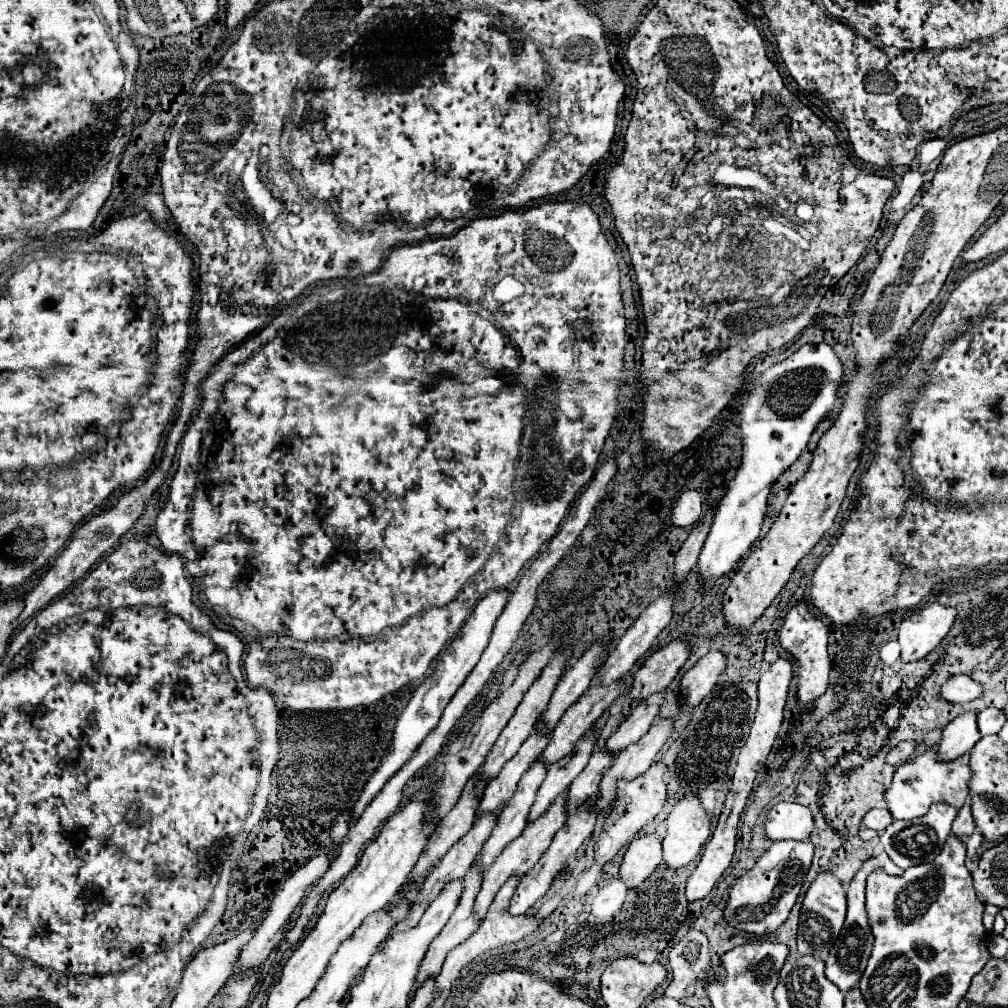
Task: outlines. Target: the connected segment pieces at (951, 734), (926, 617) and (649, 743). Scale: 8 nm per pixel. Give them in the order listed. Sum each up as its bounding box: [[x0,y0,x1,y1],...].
[[939,713,981,761],[899,603,955,661],[597,719,675,813]]

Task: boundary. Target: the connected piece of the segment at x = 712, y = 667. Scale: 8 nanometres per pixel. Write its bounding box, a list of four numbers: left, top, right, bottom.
[681,651,727,711]

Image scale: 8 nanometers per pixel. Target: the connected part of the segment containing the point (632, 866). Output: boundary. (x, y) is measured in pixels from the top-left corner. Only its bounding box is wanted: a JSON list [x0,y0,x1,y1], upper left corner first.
[621,833,661,887]

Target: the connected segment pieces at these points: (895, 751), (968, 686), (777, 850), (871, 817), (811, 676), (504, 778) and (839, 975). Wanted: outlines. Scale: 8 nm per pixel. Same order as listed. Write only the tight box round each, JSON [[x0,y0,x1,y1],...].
[[887,741,917,765],[939,675,981,703],[723,839,813,935],[863,807,893,831],[779,599,829,705],[477,729,551,815],[825,851,903,993]]

